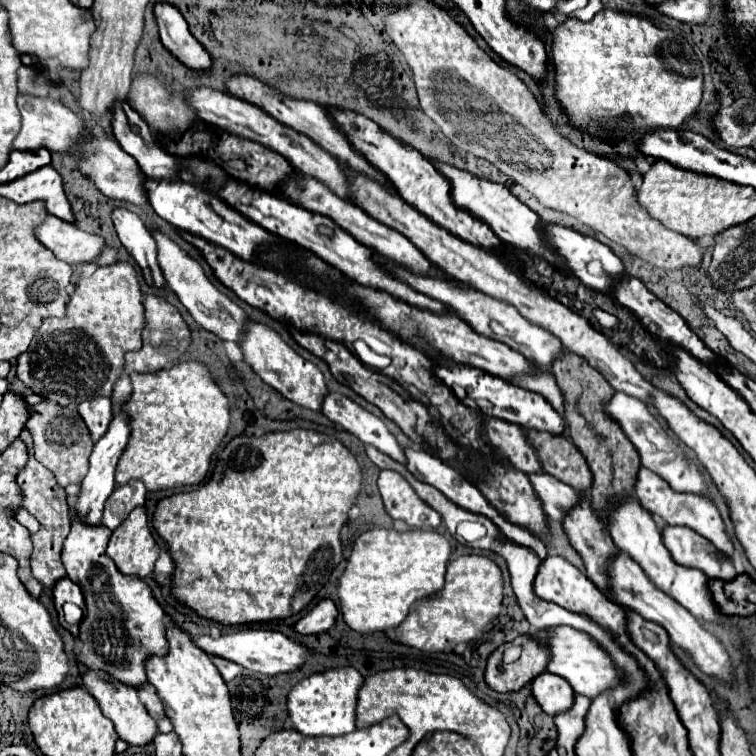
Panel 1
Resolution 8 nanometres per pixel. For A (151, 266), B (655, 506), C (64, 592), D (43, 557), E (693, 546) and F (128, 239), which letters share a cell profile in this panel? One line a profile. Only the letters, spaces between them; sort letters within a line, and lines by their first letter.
A F
B
C
D
E

